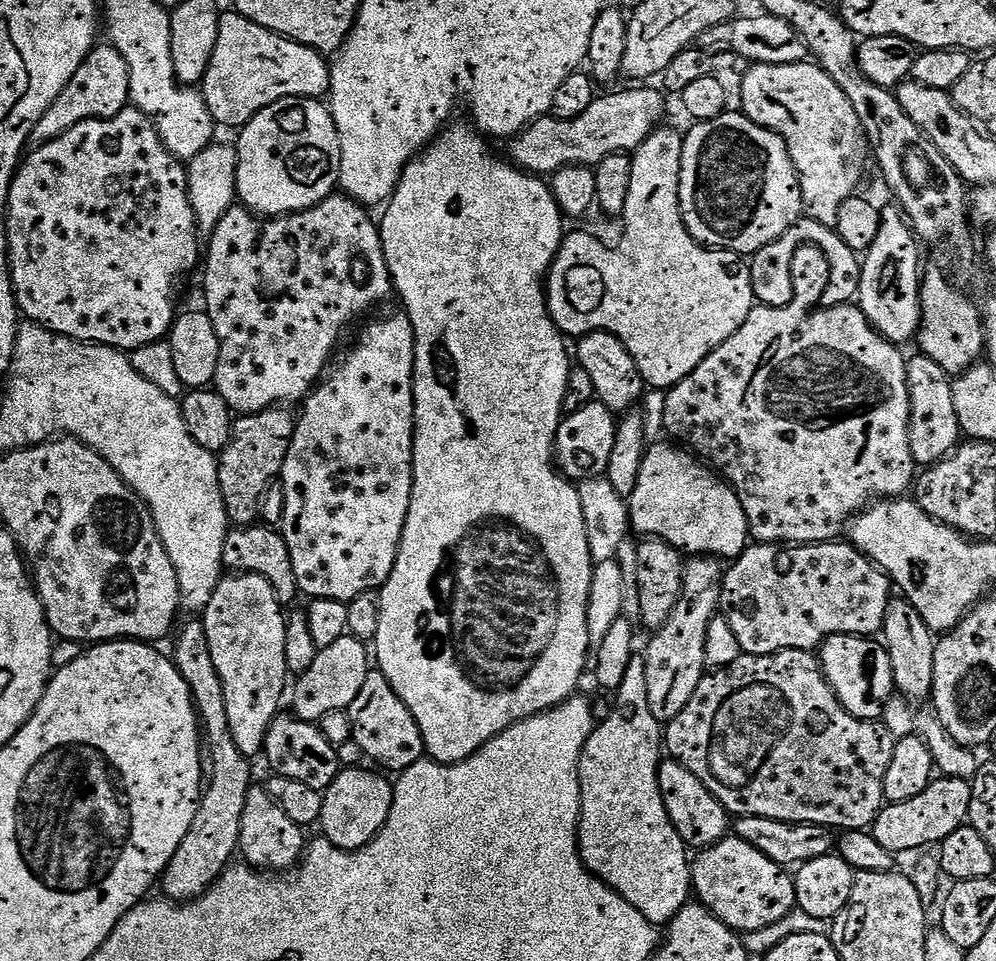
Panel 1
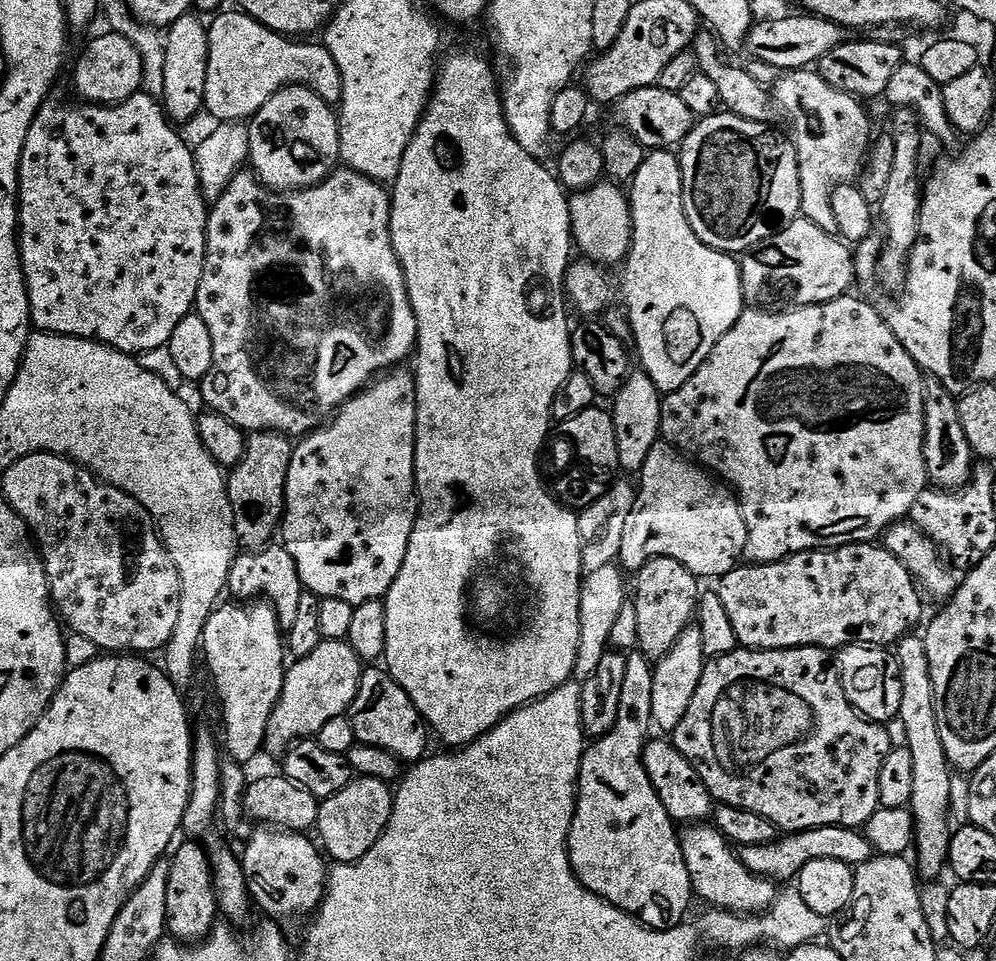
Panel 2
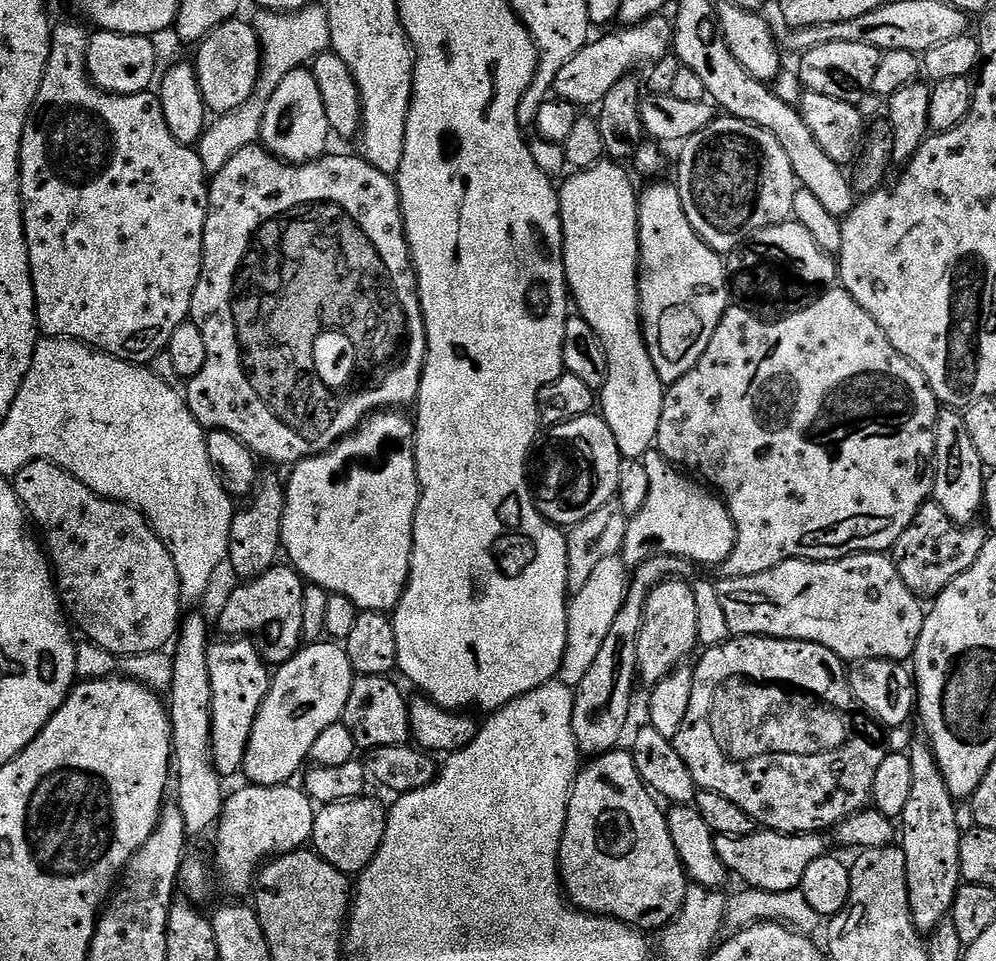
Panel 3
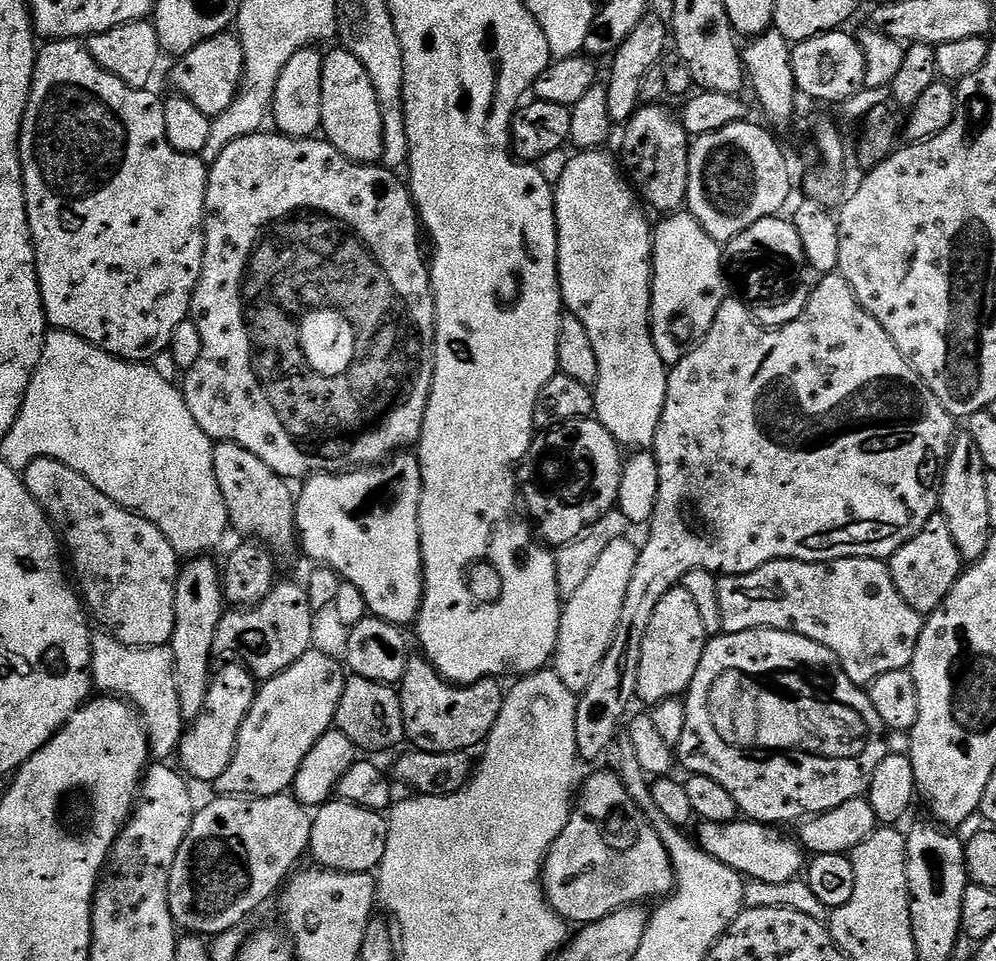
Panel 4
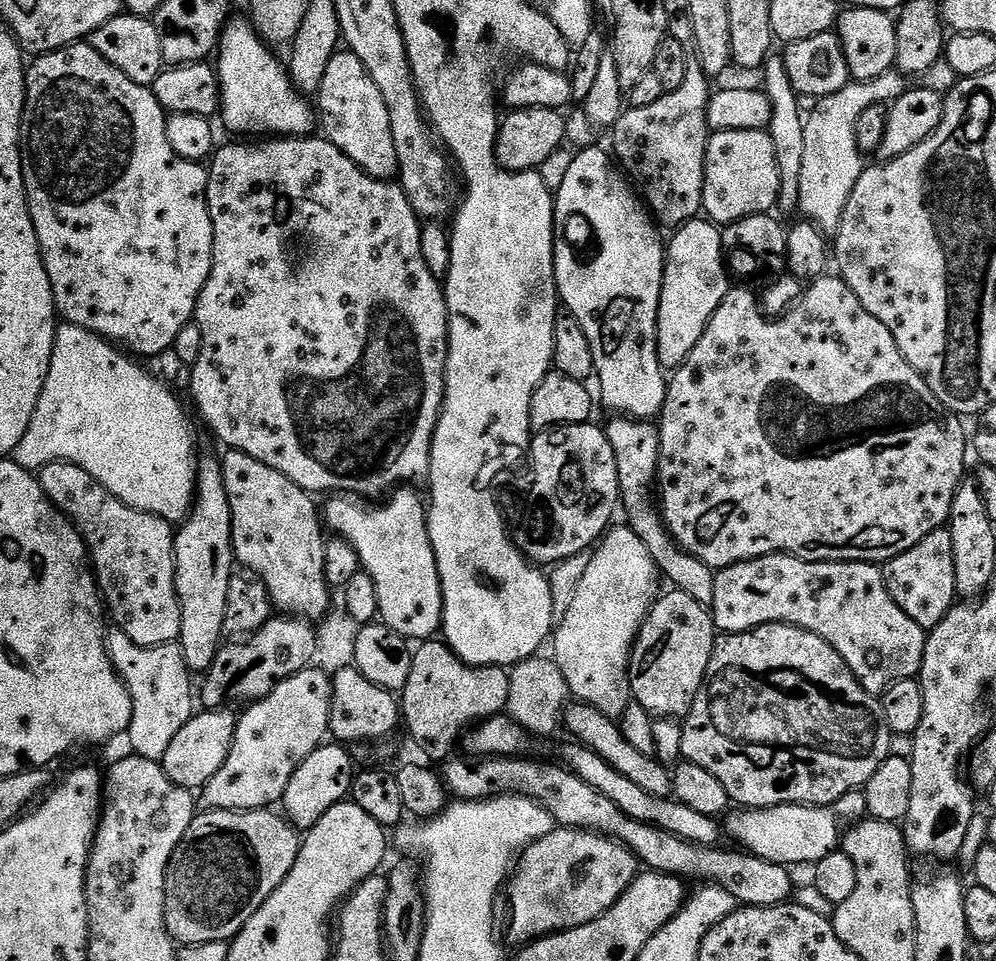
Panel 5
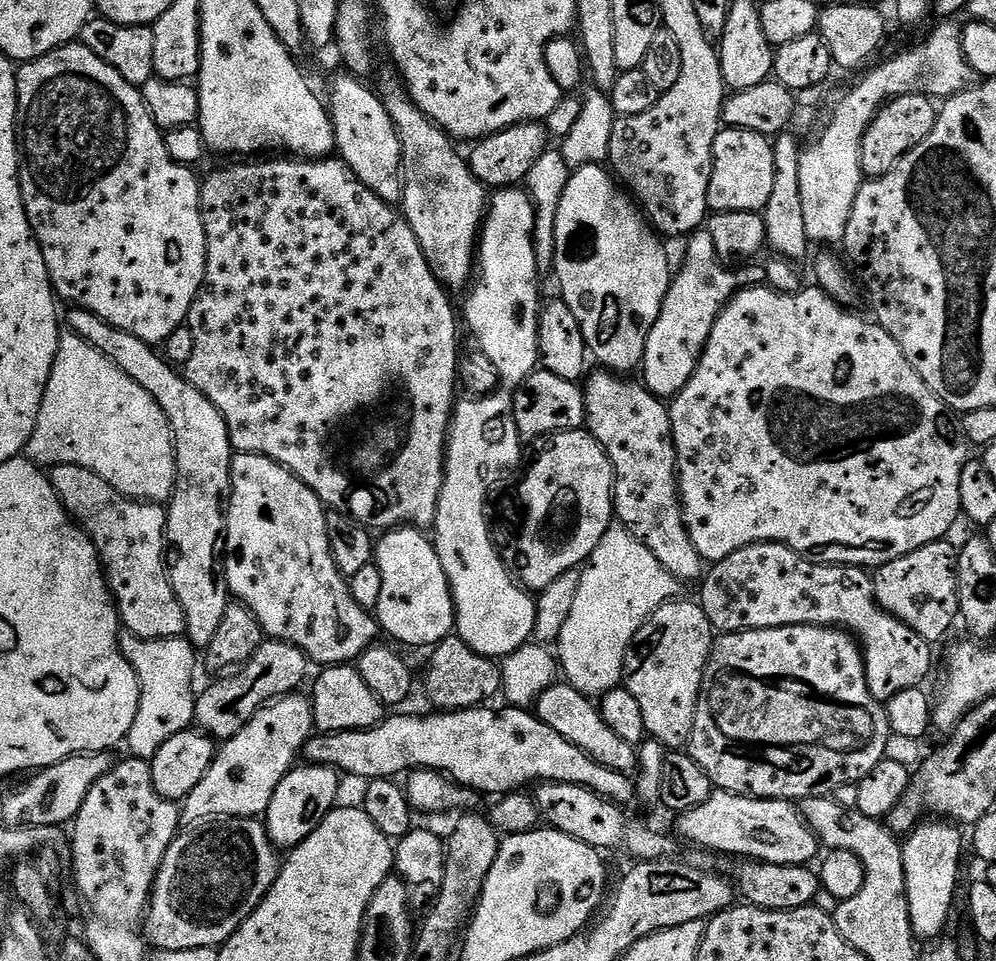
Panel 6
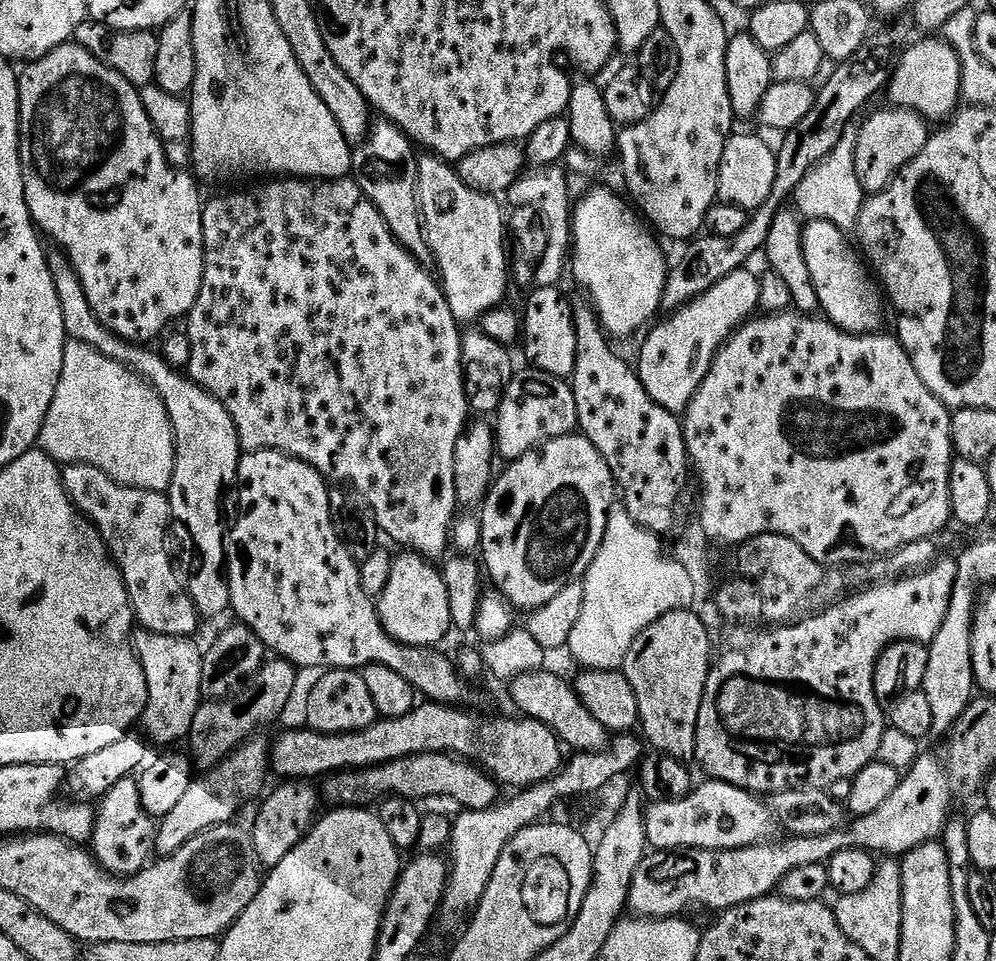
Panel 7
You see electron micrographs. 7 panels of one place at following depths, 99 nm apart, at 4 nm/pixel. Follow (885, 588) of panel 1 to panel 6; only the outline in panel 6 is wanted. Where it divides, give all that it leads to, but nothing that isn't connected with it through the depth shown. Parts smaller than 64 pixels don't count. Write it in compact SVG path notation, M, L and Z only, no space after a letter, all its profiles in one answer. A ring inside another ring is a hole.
M764 540L761 544L751 544L742 550L734 550L734 554L715 561L702 577L698 603L713 629L720 634L746 632L749 628L782 628L785 624L823 625L824 608L848 608L847 627L855 633L862 645L870 694L875 700L887 702L899 691L919 688L925 683L923 680L932 672L933 645L922 639L909 624L903 624L897 616L891 616L877 604L873 577L864 572L867 571L860 566L809 560L807 556L799 556L793 548Z

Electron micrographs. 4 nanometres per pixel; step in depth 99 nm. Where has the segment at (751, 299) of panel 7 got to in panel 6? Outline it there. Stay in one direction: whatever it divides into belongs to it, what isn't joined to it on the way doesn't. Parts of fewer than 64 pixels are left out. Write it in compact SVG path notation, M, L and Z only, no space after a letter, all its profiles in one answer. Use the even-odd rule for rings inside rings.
M700 230L687 241L688 253L684 256L684 265L672 277L658 322L646 338L644 363L642 365L642 383L649 392L661 398L671 398L690 382L710 338L710 330L720 316L720 311L728 305L741 286L760 286L765 283L766 272L763 267L744 266L735 276L727 272L725 265L714 250L714 238L706 230Z

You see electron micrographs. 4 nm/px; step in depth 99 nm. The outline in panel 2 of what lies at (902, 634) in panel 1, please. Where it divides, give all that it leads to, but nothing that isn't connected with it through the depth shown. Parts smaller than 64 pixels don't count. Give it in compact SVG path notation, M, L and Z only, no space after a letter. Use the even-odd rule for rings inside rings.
M909 634L901 638L900 643L895 645L894 655L902 674L902 706L898 724L904 727L903 747L910 750L910 756L914 761L914 794L910 805L914 825L914 853L916 852L914 864L921 877L936 878L941 875L940 871L945 871L954 831L954 824L950 819L954 769L946 758L946 746L942 746L942 734L938 734L938 714L934 706L934 682L930 678L930 658L926 658L923 635Z

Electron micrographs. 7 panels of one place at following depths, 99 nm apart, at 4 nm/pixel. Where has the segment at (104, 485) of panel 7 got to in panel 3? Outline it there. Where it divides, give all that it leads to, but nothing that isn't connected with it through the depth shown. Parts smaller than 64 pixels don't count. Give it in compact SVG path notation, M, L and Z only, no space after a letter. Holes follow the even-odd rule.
M35 460L26 465L14 477L14 487L31 523L44 531L43 539L54 569L60 603L75 627L80 627L91 643L102 646L117 658L123 658L159 652L177 639L182 623L178 570L174 566L174 558L170 558L170 550L166 550L157 538L156 531L144 515L128 504L98 495L64 468L48 460Z

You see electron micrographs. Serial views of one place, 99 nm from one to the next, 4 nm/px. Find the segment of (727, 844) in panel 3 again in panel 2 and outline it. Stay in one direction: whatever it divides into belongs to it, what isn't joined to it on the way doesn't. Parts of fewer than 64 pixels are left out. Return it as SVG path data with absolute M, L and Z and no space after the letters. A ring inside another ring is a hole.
M822 826L805 832L793 832L762 846L740 848L738 855L740 861L755 876L765 876L767 880L781 882L780 880L795 881L806 862L814 862L818 858L834 858L834 862L846 862L855 866L872 859L874 853L863 831L842 826Z

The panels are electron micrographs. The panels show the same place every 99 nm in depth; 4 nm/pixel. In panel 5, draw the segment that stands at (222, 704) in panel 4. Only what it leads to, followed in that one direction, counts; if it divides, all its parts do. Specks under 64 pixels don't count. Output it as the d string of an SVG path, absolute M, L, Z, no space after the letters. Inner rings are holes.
M200 710L197 711L174 734L174 742L170 742L162 761L166 770L166 778L178 786L189 790L202 790L222 770L222 762L230 754L230 746L236 737L237 713L232 710Z

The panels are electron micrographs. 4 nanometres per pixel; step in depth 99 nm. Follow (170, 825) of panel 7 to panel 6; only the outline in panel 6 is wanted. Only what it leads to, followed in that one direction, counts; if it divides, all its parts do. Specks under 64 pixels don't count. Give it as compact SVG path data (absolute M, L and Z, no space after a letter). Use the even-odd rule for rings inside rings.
M300 695L281 696L265 704L246 727L219 745L210 770L182 801L182 816L189 825L217 816L263 817L274 790L278 790L278 782L286 778L304 744L314 735L312 701L307 695Z

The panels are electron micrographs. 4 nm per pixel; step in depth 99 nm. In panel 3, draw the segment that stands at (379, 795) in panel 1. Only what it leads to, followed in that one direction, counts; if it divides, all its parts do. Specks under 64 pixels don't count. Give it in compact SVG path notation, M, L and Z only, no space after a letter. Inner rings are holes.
M347 800L341 804L323 805L316 813L311 847L337 870L359 874L378 854L388 825L388 808L380 800Z

